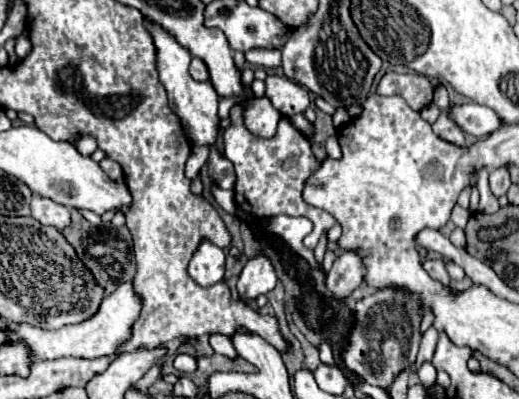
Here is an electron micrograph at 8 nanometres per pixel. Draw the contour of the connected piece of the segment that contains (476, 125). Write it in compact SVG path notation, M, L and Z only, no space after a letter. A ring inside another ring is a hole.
M473 101L451 105L451 109L447 111L447 117L453 119L465 133L475 137L487 137L501 127L499 115L491 107L485 107Z

